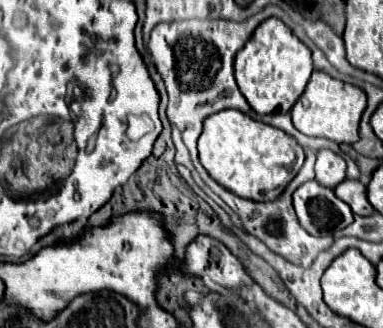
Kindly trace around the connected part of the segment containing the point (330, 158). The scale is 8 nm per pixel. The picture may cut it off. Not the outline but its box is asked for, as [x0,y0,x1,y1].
[315,149,345,187]

